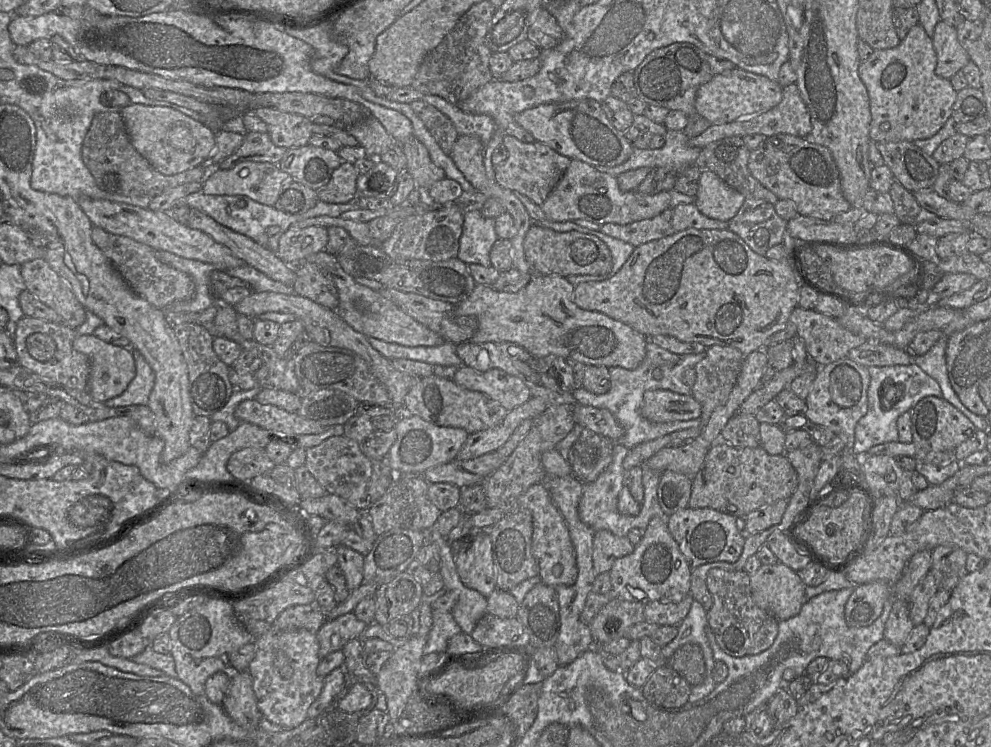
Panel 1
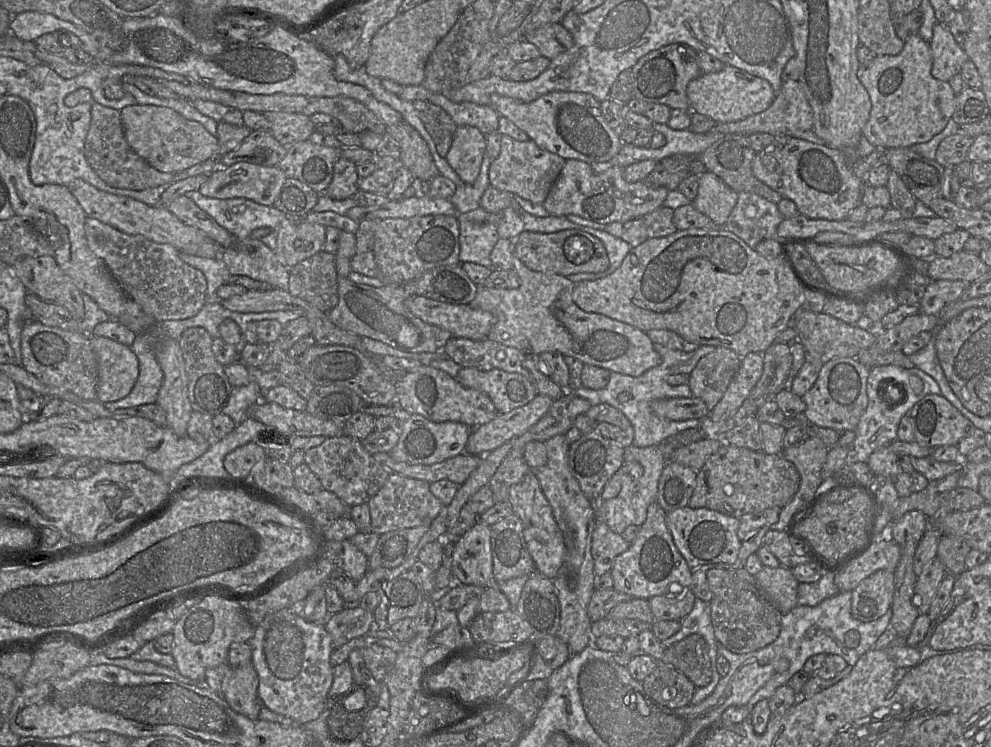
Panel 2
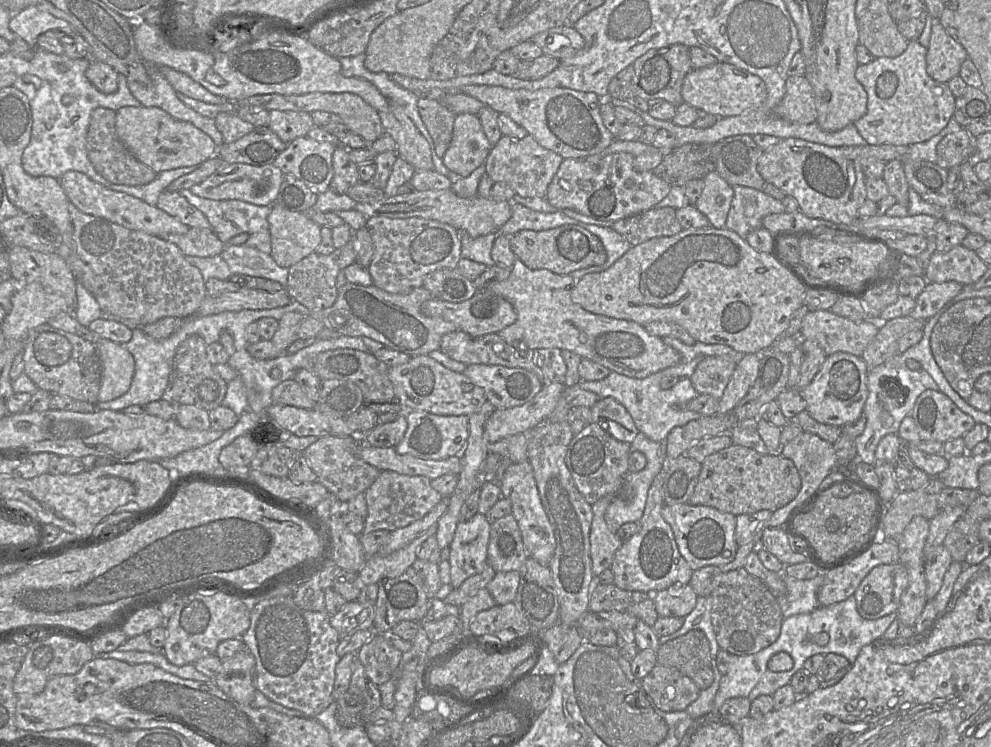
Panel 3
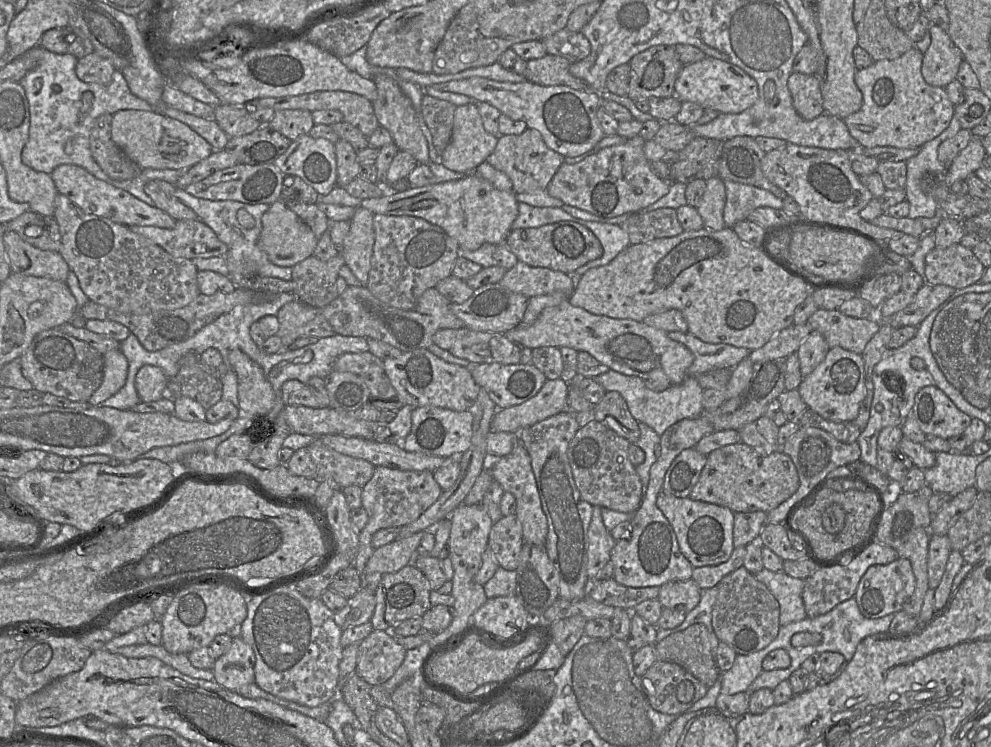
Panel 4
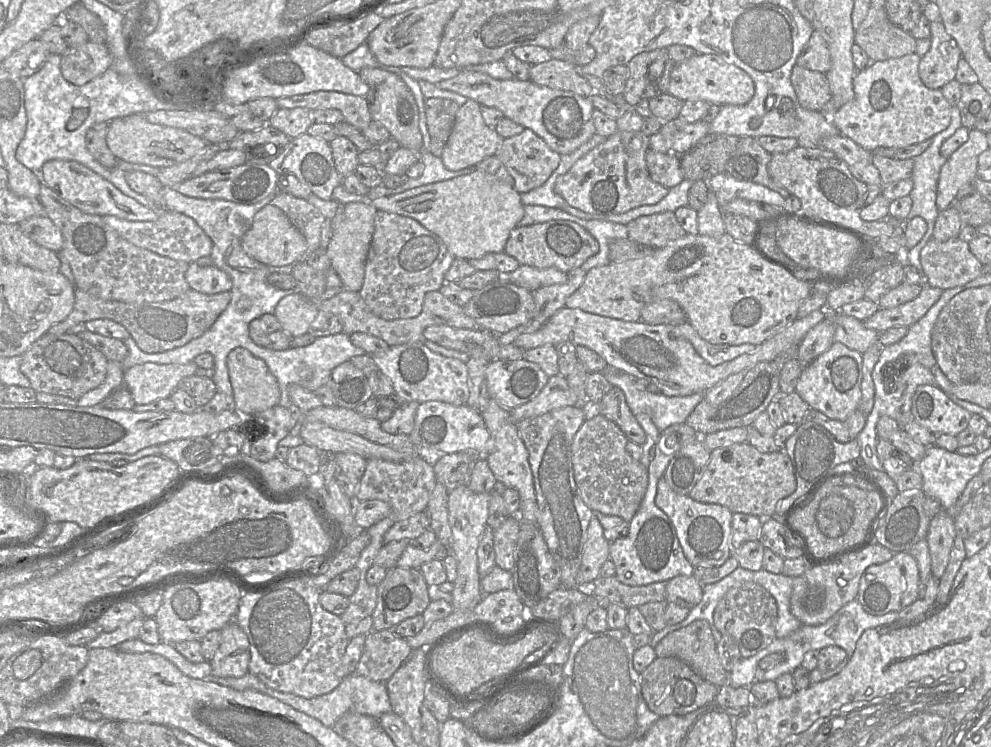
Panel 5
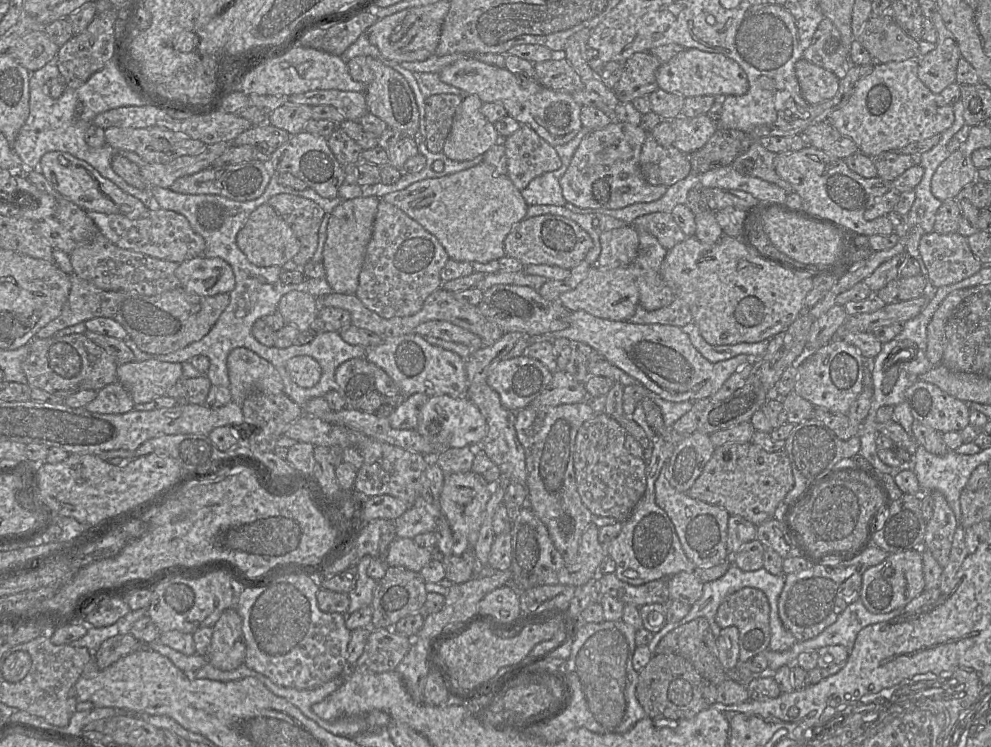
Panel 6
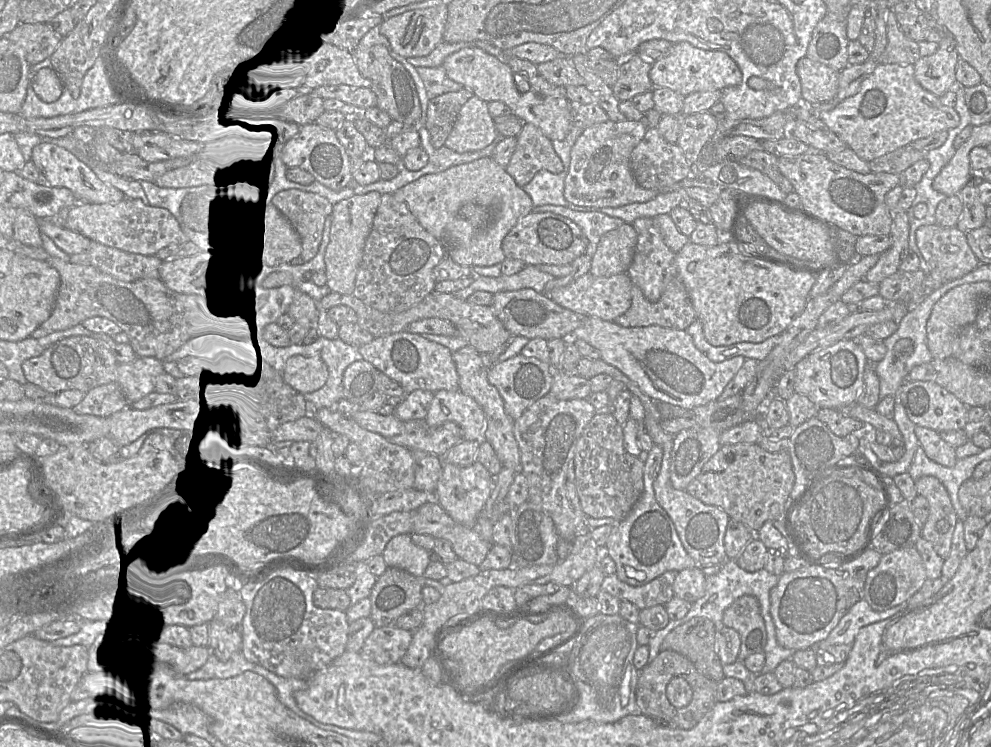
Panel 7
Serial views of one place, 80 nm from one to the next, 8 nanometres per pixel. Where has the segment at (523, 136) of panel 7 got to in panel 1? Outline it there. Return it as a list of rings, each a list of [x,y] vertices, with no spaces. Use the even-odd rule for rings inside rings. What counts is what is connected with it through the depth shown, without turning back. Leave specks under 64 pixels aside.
[[[509,135],[504,136],[502,145],[507,149],[508,156],[494,167],[495,181],[501,187],[517,191],[541,206],[560,181],[571,159],[541,142],[524,143]]]

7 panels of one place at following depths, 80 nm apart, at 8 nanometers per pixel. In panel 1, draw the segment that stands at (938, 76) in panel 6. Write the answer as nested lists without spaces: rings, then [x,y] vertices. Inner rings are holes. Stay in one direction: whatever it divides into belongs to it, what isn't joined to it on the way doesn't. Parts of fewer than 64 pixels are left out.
[[[946,22],[936,25],[932,42],[937,55],[935,73],[943,79],[951,80],[971,60],[958,40],[957,29]]]

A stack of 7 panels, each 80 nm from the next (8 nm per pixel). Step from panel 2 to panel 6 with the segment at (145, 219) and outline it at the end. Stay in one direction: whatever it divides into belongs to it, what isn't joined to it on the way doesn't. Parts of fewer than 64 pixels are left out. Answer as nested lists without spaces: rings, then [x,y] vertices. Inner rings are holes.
[[[47,152],[42,156],[38,169],[60,195],[85,211],[121,214],[132,220],[143,218],[148,214],[149,209],[139,199],[103,177],[84,160],[78,159],[67,152]]]

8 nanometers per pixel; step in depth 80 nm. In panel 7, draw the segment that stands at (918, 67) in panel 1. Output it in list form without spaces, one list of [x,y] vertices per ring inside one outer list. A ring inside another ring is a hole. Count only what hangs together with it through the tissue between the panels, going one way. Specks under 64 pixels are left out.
[[[879,64],[861,83],[854,95],[846,98],[833,109],[821,112],[819,118],[859,158],[867,162],[934,133],[949,131],[960,123],[960,117],[953,107],[943,105],[938,96],[924,89],[917,82],[912,64]]]

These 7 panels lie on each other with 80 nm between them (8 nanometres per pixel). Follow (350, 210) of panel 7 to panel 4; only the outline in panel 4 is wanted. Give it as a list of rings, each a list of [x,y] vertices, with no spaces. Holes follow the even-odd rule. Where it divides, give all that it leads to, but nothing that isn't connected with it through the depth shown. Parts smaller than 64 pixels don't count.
[[[356,207],[350,221],[350,230],[339,252],[362,286],[366,286],[374,245],[374,214],[363,207]]]

